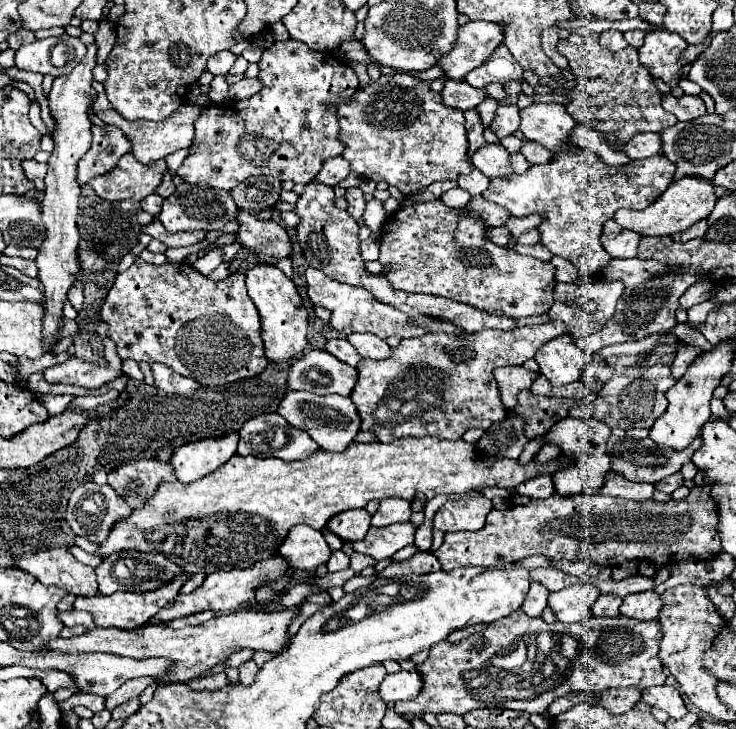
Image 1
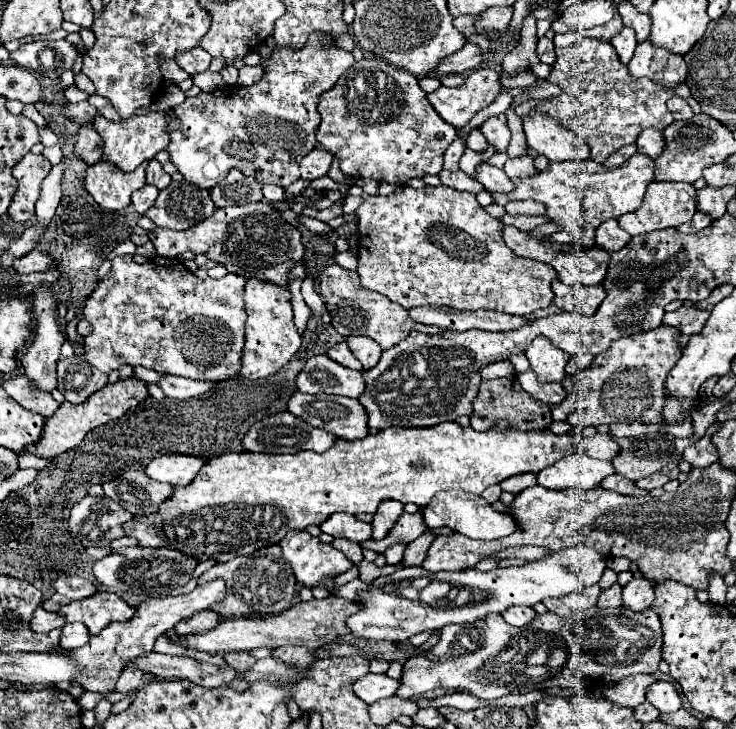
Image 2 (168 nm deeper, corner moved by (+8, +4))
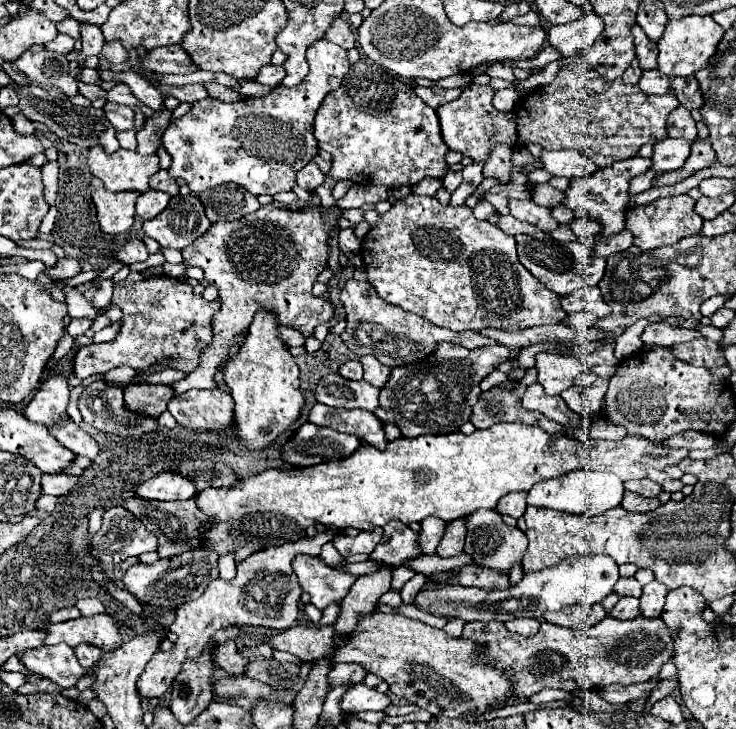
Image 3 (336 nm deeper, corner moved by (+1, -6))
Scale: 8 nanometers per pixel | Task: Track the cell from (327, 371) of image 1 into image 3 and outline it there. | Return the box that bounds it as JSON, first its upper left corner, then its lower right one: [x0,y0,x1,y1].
[315,374,379,412]

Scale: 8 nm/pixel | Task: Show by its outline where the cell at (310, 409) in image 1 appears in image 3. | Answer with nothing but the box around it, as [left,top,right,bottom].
[309,404,387,448]

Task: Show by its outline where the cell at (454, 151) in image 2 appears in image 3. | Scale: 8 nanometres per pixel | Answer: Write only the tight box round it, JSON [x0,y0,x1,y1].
[443,170,461,192]

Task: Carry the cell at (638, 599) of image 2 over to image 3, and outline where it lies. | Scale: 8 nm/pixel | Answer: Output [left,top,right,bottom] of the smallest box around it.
[641,580,669,618]

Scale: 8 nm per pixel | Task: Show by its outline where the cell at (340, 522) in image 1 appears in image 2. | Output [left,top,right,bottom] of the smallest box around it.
[320,514,372,542]

